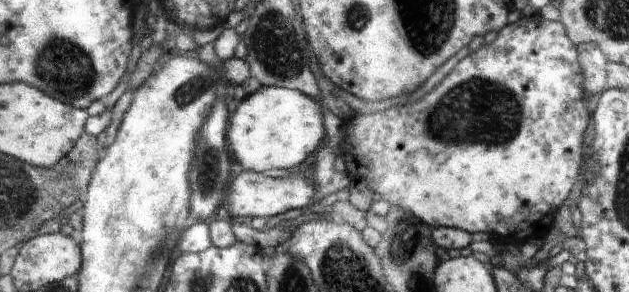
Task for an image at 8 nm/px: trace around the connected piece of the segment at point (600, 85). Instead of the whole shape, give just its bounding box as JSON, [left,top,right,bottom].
[577,43,607,101]

